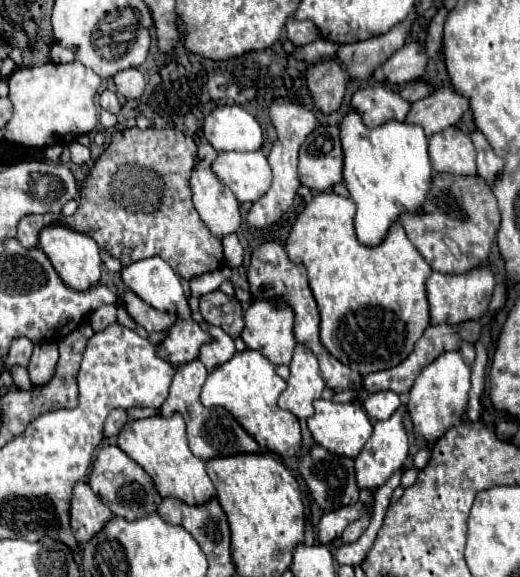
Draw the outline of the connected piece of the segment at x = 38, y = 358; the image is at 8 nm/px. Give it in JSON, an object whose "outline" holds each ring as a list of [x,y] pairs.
{"outline":[[[43,341],[37,343],[29,361],[29,377],[31,383],[37,387],[43,387],[43,383],[49,383],[55,375],[55,367],[59,361],[59,351],[57,351],[57,343],[53,341]]]}

